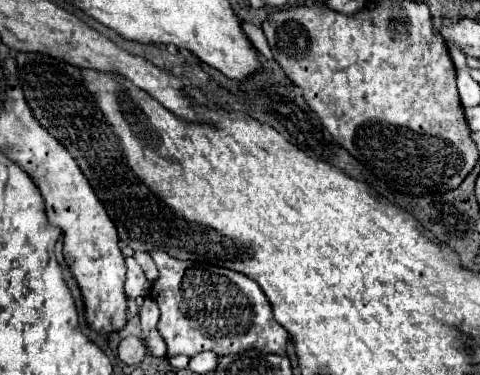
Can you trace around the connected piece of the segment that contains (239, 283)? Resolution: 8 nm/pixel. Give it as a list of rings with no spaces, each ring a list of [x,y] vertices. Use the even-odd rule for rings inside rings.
[[[154,250],[152,258],[160,270],[160,278],[152,286],[150,298],[154,298],[160,308],[158,332],[164,338],[170,356],[186,354],[192,358],[202,350],[212,350],[218,356],[244,350],[286,350],[290,336],[274,320],[272,308],[254,280],[218,266],[204,268],[182,262],[160,250]]]

